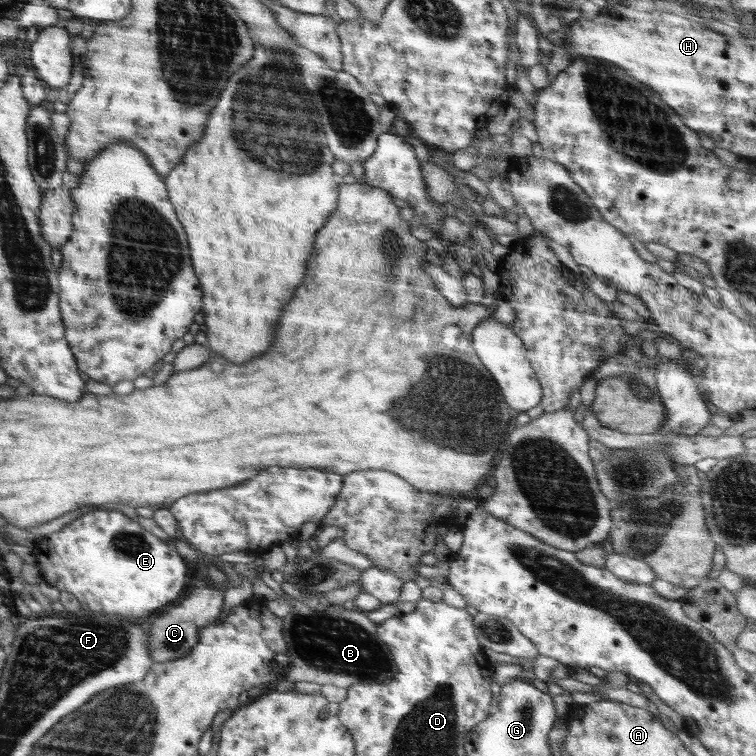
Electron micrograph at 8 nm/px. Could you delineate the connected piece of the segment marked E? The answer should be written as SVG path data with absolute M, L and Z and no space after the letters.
M99 510L84 514L61 530L42 536L32 547L35 563L40 567L48 585L60 592L74 594L80 603L80 613L122 615L136 622L148 622L165 610L180 592L187 589L186 560L170 548L166 541L148 532L138 521L131 520L118 510Z

